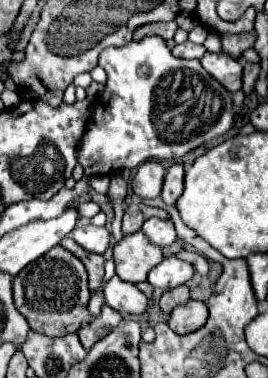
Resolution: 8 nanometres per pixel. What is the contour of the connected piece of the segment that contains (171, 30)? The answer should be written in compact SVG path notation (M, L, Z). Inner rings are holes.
M168 21L168 23L152 23L152 25L142 25L142 27L138 27L138 29L134 31L134 39L138 41L138 39L144 39L146 35L158 35L158 37L162 37L162 39L170 41L170 39L174 37L176 29L178 29L176 21Z

